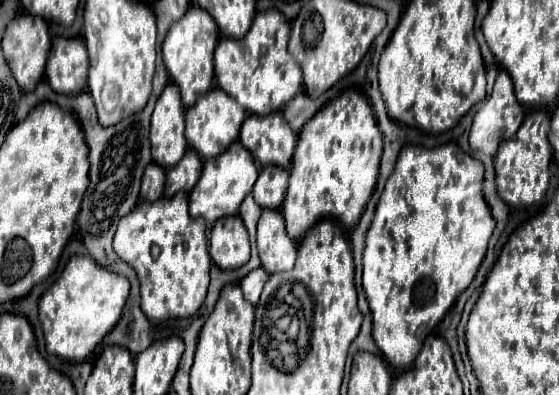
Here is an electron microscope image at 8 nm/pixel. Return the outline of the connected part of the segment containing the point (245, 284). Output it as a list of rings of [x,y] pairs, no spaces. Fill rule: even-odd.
[[[257,268],[257,270],[249,272],[249,274],[241,280],[239,286],[241,286],[241,290],[243,290],[243,296],[245,296],[245,300],[249,300],[253,306],[257,304],[259,294],[261,294],[263,284],[267,282],[267,278],[269,278],[269,274],[267,274],[263,268]]]

